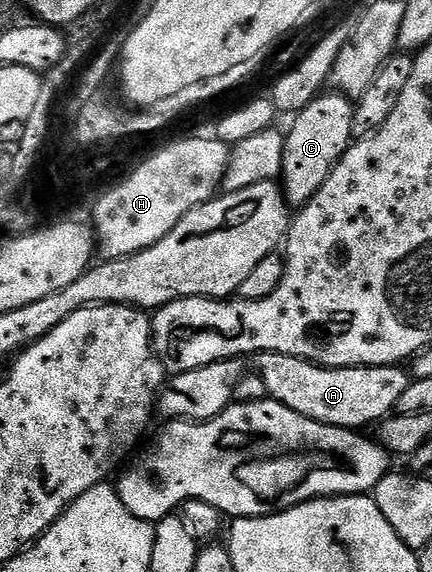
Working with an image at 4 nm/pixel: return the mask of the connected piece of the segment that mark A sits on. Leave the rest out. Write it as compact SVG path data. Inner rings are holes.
M288 354L258 355L257 374L263 378L265 388L274 401L293 408L306 418L330 426L344 426L358 431L361 426L374 427L395 410L397 400L411 387L412 377L402 365L350 366L332 370L329 366L316 366L304 358Z

